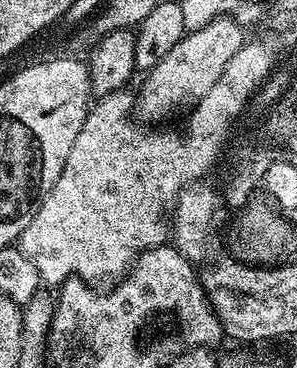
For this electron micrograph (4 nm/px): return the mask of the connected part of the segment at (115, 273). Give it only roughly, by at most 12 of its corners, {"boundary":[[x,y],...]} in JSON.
{"boundary":[[246,40],[182,129],[100,98],[19,238],[42,282],[166,244],[268,79]]}

